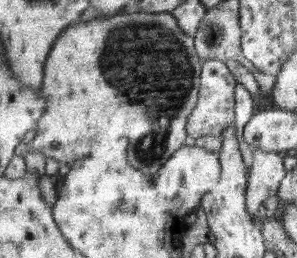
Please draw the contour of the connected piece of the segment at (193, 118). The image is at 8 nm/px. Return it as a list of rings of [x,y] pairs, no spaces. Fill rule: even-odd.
[[[219,59],[205,60],[202,65],[202,87],[198,104],[190,115],[187,124],[189,136],[199,139],[199,137],[211,135],[222,139],[222,133],[235,121],[235,85],[237,85],[237,81],[225,65],[225,61]]]

